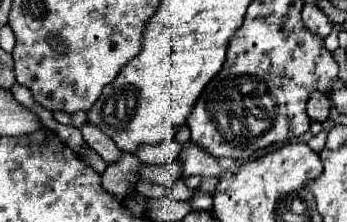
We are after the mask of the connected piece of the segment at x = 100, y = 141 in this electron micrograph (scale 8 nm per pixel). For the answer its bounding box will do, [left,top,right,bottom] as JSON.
[81,121,121,163]

